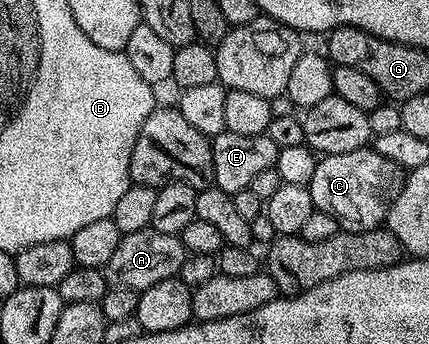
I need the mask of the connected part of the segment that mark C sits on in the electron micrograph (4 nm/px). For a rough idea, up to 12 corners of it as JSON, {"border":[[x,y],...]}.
{"border":[[374,147],[324,155],[313,210],[346,233],[385,224],[404,185]]}

